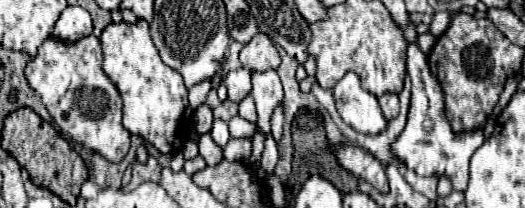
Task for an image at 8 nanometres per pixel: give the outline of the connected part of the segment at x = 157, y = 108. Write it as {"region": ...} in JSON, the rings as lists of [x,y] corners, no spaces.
{"region":[[[139,19],[137,23],[111,23],[103,29],[103,35],[99,37],[103,45],[103,71],[115,81],[121,99],[123,99],[123,127],[131,135],[139,135],[145,143],[151,143],[161,153],[175,153],[183,147],[183,143],[189,139],[191,131],[191,111],[187,103],[187,87],[183,87],[183,79],[177,71],[171,71],[171,67],[141,67],[141,65],[165,65],[159,57],[159,51],[155,51],[155,45],[149,35],[149,23]]]}

